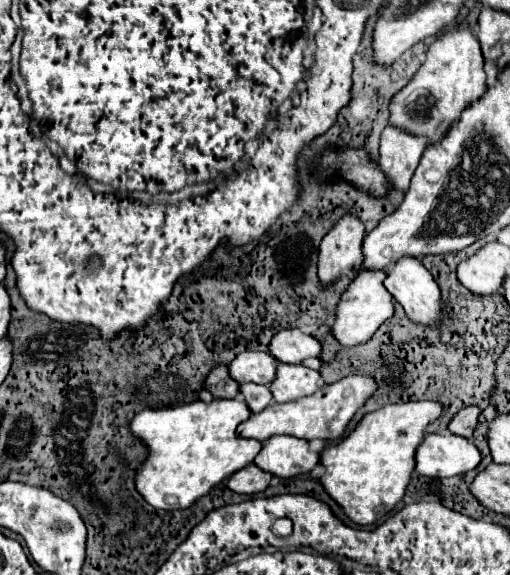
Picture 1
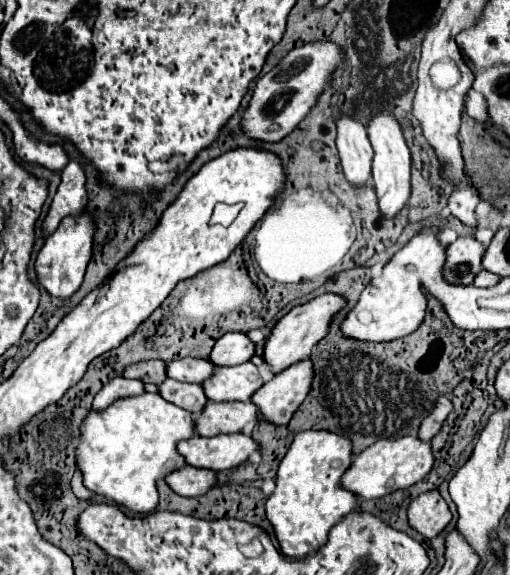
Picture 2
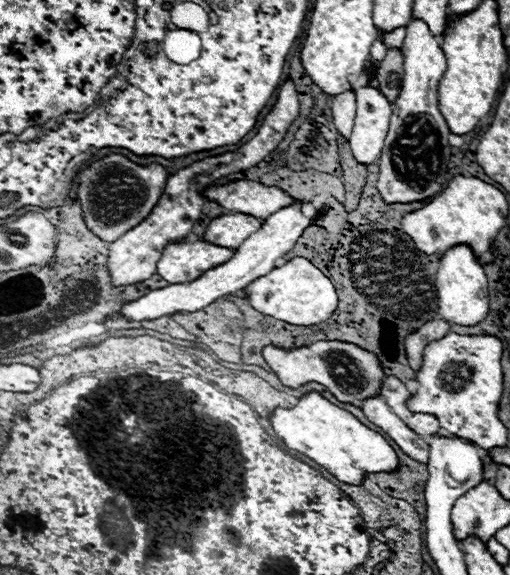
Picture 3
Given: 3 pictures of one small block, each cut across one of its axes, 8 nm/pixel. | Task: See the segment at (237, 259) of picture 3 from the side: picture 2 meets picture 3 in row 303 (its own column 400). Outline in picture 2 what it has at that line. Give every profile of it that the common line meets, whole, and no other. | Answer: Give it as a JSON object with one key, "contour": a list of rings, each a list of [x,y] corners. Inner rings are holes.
{"contour":[[[380,112],[370,120],[368,138],[374,148],[372,178],[374,178],[374,186],[376,186],[380,214],[382,214],[382,218],[396,218],[400,214],[400,210],[406,206],[406,202],[410,200],[410,188],[412,188],[412,184],[410,184],[410,150],[404,142],[400,124],[388,112]]]}

